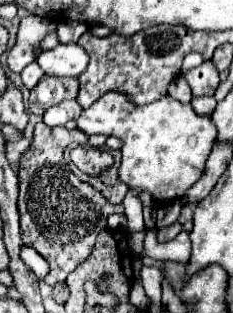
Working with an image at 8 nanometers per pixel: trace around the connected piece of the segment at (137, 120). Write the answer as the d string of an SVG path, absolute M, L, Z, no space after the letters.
M105 93L95 105L83 109L81 117L77 119L77 129L81 129L87 135L101 133L119 137L123 141L123 163L119 167L119 179L129 187L139 187L147 191L159 203L171 203L185 195L185 191L201 177L205 161L215 143L215 125L211 125L211 117L199 117L190 103L179 103L169 95L161 97L159 101L153 101L151 105L137 107L131 101L127 101L123 93Z

